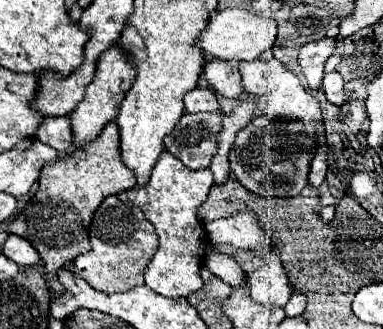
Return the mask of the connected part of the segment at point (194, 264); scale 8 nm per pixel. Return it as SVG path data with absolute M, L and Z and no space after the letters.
M163 151L157 165L153 167L151 179L145 185L119 193L119 199L137 205L155 225L159 235L159 249L145 269L145 285L165 297L187 297L203 285L199 271L209 245L209 237L197 217L197 209L207 199L211 187L213 175L209 169L187 169L183 161Z

